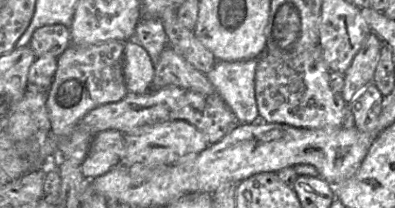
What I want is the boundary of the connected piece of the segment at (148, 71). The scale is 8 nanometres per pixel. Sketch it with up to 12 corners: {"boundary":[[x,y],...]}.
{"boundary":[[134,39],[125,42],[128,93],[148,92],[154,64]]}

